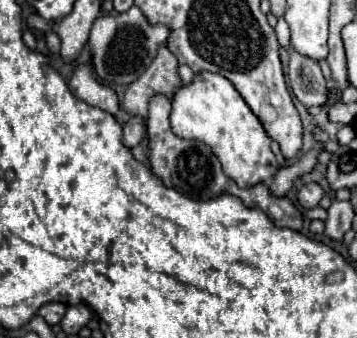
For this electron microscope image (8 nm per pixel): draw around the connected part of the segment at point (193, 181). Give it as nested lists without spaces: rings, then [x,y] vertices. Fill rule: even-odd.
[[[153,95],[149,101],[149,167],[151,171],[161,177],[161,181],[173,189],[177,189],[179,193],[191,197],[191,199],[213,199],[221,193],[229,193],[235,195],[243,201],[243,205],[247,207],[261,207],[261,211],[271,217],[279,227],[289,227],[289,229],[301,229],[303,225],[303,217],[297,211],[297,207],[285,199],[285,197],[277,197],[269,191],[267,183],[257,183],[253,187],[239,187],[231,177],[227,177],[221,169],[219,159],[213,155],[213,151],[201,143],[201,141],[193,141],[193,139],[181,139],[171,131],[169,125],[169,109],[171,109],[171,101],[167,95]],[[275,205],[279,209],[279,217],[275,217]]]

